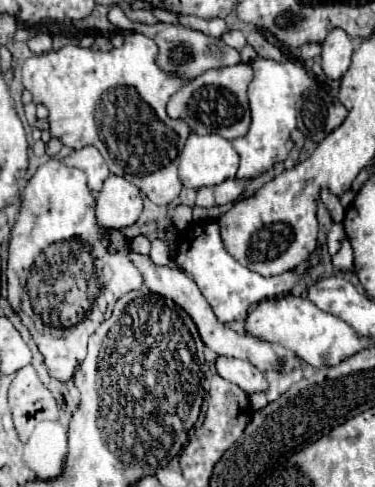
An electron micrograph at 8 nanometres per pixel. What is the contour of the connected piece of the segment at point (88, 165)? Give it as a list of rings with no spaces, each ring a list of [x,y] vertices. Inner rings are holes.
[[[83,147],[79,151],[73,151],[69,157],[63,159],[63,163],[67,167],[77,167],[77,169],[85,171],[89,177],[89,189],[95,193],[101,191],[103,181],[109,177],[107,163],[103,161],[101,153],[95,147]]]

